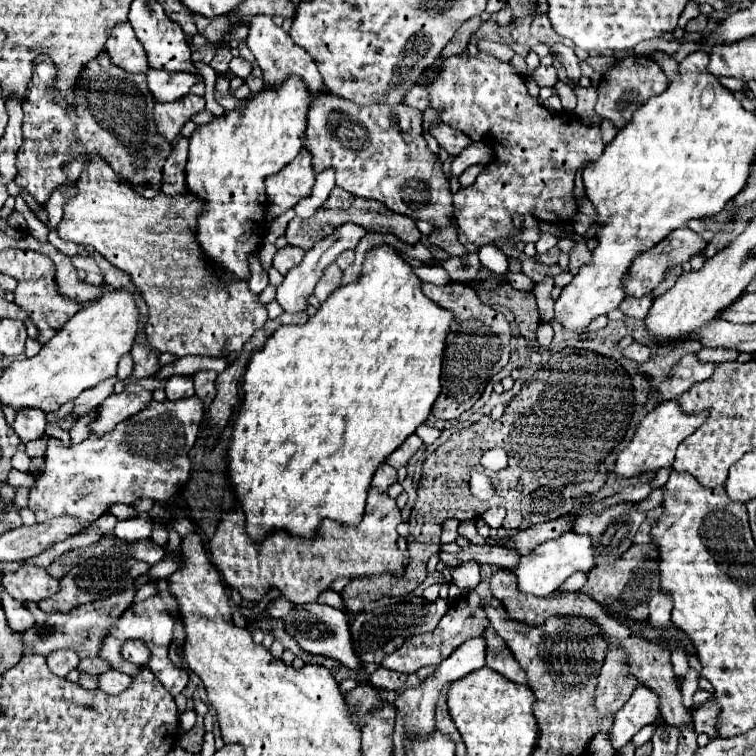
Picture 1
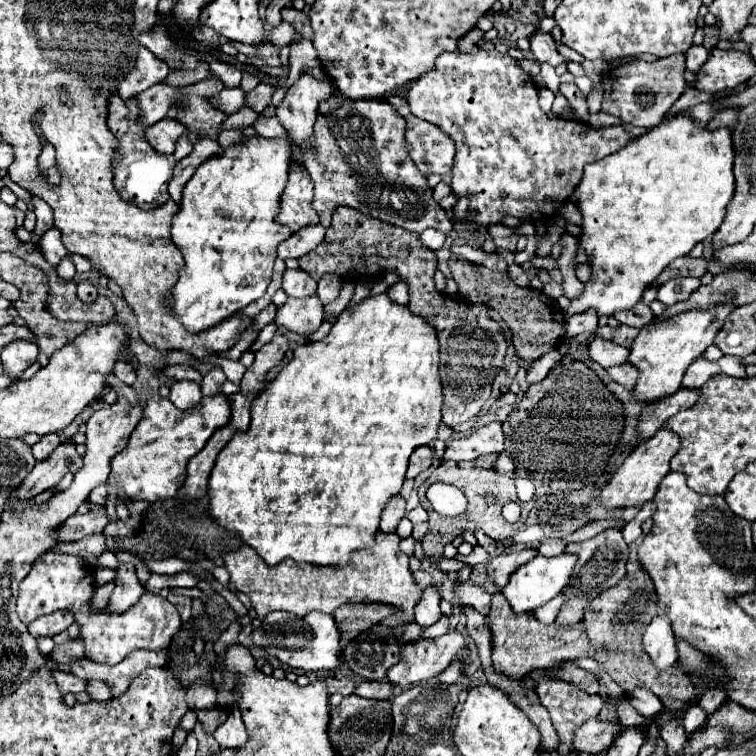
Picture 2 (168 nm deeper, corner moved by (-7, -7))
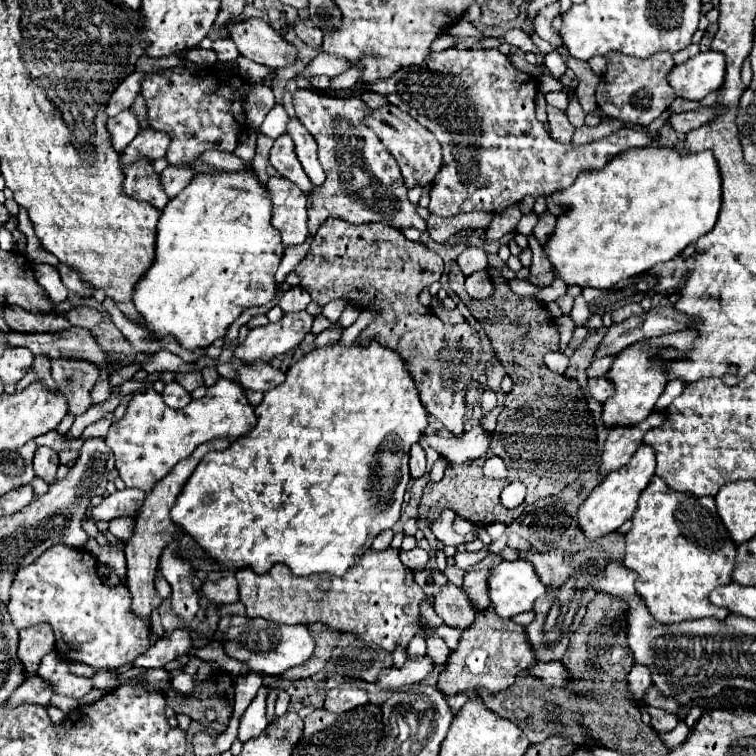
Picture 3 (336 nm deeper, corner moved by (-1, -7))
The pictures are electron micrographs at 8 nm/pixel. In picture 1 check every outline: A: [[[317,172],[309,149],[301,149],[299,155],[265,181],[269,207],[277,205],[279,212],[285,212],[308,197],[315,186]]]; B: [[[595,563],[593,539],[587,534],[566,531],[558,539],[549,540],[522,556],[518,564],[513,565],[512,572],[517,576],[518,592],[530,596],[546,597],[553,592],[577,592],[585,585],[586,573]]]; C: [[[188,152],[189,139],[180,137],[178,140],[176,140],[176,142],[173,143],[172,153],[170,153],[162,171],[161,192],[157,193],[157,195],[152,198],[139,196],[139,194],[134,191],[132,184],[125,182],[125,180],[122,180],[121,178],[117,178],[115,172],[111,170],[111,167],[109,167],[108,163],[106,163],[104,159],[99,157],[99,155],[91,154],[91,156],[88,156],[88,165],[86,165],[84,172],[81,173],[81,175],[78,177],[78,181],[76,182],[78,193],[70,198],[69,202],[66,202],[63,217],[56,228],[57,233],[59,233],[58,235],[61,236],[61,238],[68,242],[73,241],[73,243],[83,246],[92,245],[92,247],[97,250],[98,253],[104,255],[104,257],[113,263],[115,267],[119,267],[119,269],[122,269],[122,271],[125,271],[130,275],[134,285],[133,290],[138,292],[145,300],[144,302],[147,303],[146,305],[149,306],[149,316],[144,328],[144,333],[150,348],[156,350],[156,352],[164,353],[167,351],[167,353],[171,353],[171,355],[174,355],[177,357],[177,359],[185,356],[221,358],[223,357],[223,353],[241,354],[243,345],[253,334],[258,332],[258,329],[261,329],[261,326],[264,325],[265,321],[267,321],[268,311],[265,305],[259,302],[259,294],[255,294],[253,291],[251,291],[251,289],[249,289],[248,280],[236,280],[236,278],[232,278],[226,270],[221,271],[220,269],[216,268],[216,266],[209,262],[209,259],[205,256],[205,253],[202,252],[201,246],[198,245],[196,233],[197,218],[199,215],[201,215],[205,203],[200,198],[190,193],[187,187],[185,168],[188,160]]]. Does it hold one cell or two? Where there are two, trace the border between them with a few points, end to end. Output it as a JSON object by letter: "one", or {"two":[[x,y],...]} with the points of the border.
{"A":"one","B":{"two":[[585,574],[581,571],[575,571],[556,590]]},"C":{"two":[[161,192],[169,195],[189,193]]}}

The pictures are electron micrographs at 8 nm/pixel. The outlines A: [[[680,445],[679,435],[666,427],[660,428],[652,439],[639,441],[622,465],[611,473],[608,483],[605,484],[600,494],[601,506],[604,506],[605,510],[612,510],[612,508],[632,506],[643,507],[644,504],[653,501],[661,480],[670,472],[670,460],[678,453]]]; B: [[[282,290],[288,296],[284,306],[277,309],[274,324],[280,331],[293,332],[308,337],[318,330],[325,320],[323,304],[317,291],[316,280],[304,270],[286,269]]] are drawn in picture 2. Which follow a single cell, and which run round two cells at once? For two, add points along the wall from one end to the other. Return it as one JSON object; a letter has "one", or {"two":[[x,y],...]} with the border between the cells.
{"A":"one","B":{"two":[[315,295],[300,298],[288,297]]}}

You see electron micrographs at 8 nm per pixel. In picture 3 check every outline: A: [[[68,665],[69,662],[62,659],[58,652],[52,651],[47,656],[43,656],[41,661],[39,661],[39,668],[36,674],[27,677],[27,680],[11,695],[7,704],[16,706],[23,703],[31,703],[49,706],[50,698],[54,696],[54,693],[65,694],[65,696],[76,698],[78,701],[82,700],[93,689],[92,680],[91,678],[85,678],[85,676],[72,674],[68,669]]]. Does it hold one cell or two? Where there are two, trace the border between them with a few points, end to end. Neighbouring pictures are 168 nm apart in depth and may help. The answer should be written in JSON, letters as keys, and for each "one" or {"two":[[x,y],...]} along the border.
{"A":{"two":[[36,674],[38,673],[53,688],[54,692]]}}

